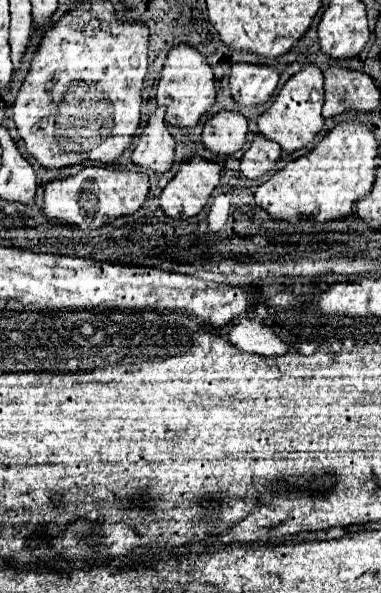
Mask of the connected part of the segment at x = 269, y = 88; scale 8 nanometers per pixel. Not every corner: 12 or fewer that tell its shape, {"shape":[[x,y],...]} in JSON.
{"shape":[[232,65],[238,105],[266,103],[278,85],[268,65]]}

